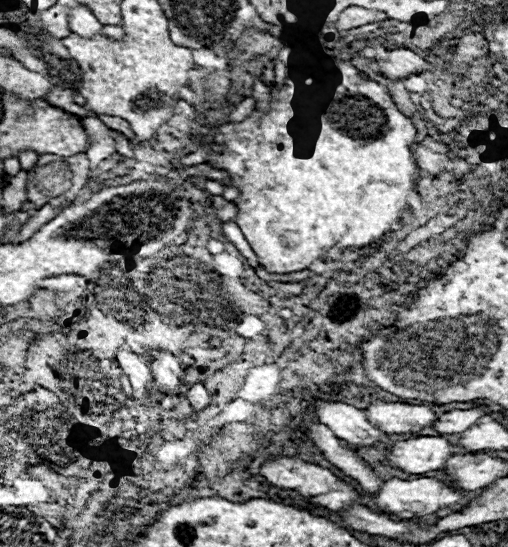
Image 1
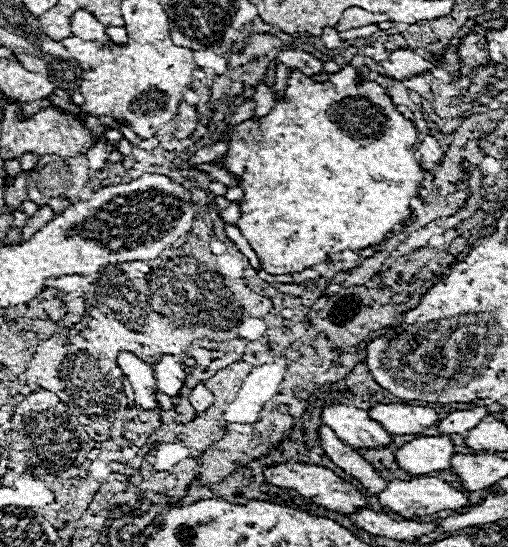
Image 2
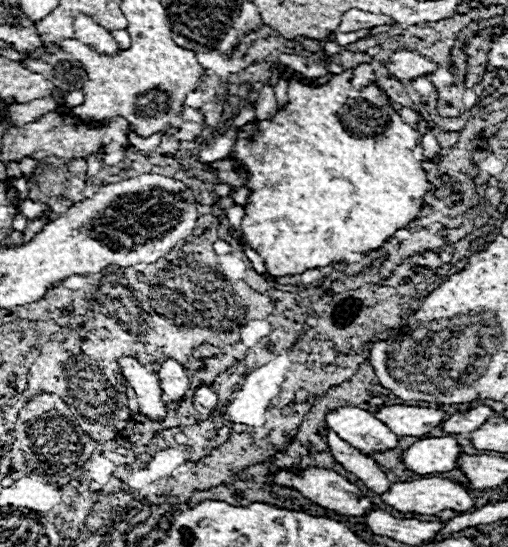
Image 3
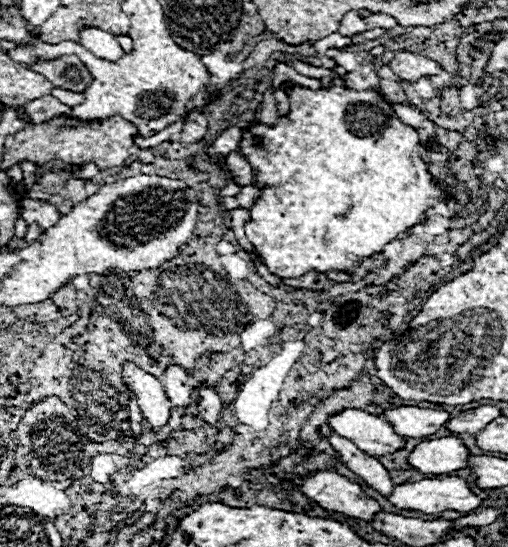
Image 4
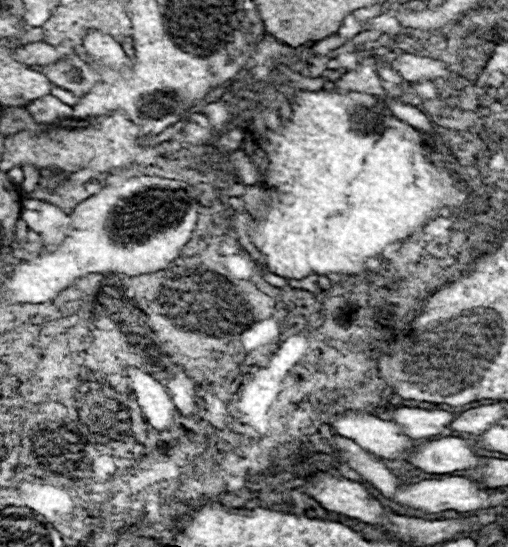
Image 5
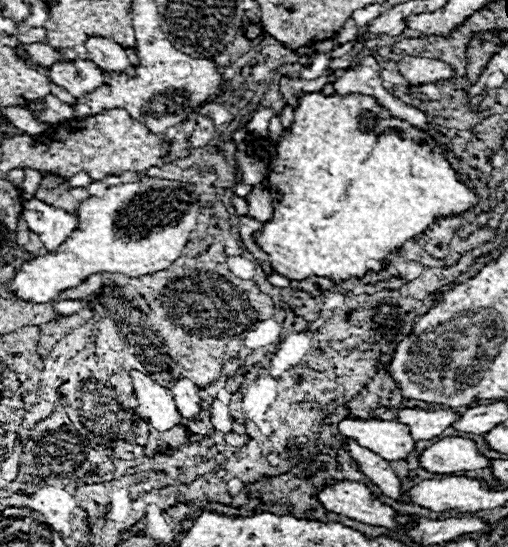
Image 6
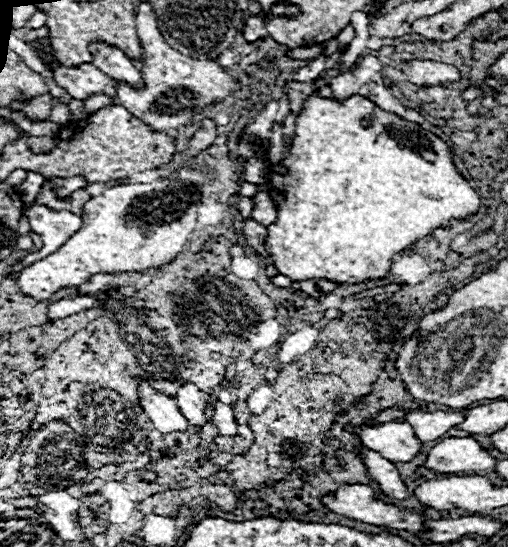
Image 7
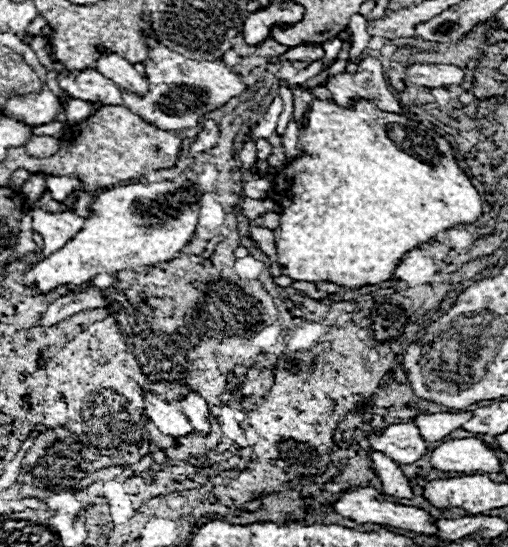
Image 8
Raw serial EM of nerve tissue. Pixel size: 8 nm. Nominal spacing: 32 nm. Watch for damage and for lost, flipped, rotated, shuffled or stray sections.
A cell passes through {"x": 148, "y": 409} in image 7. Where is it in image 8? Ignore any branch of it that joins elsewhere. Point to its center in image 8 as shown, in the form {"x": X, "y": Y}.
{"x": 168, "y": 418}

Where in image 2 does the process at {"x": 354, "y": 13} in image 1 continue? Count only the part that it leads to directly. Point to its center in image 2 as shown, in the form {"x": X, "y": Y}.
{"x": 353, "y": 18}

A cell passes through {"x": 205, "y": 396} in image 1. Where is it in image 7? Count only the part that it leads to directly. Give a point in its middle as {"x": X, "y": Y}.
{"x": 226, "y": 418}

